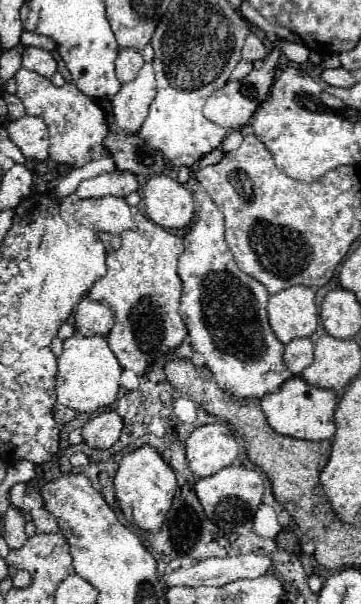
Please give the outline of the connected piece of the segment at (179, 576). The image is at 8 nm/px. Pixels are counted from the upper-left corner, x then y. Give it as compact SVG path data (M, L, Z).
M236 554L228 558L204 558L190 568L164 574L168 586L224 586L240 578L268 574L272 560L266 554Z

